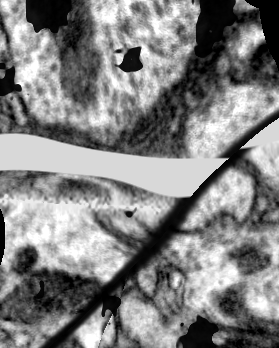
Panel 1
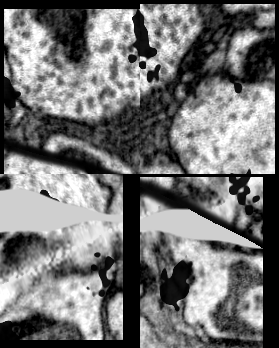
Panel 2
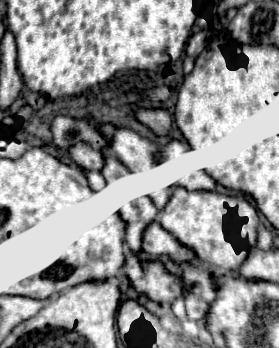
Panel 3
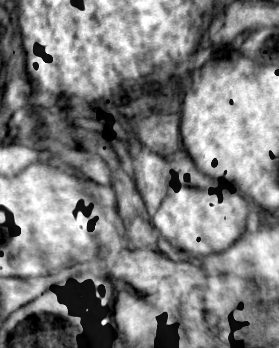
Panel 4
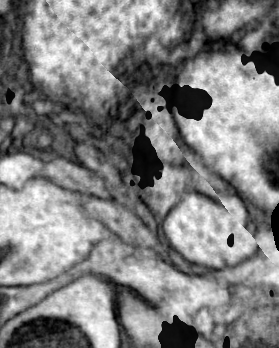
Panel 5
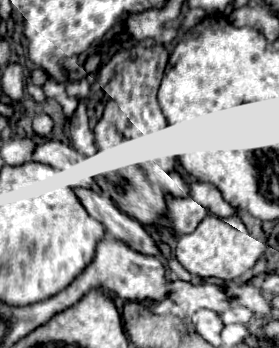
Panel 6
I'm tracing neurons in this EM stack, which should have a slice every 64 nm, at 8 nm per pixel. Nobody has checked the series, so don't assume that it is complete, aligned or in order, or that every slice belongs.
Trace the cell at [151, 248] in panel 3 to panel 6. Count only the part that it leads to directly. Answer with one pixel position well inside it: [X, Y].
[130, 231]

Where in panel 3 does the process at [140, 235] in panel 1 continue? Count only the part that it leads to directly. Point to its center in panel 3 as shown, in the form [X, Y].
[88, 158]

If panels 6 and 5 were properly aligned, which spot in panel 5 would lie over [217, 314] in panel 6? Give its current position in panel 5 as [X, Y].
[220, 313]

